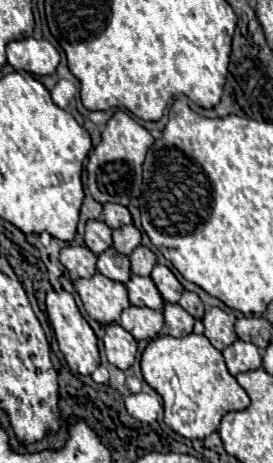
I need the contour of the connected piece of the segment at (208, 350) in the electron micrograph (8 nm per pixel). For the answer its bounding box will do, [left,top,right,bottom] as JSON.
[140,336,250,440]

